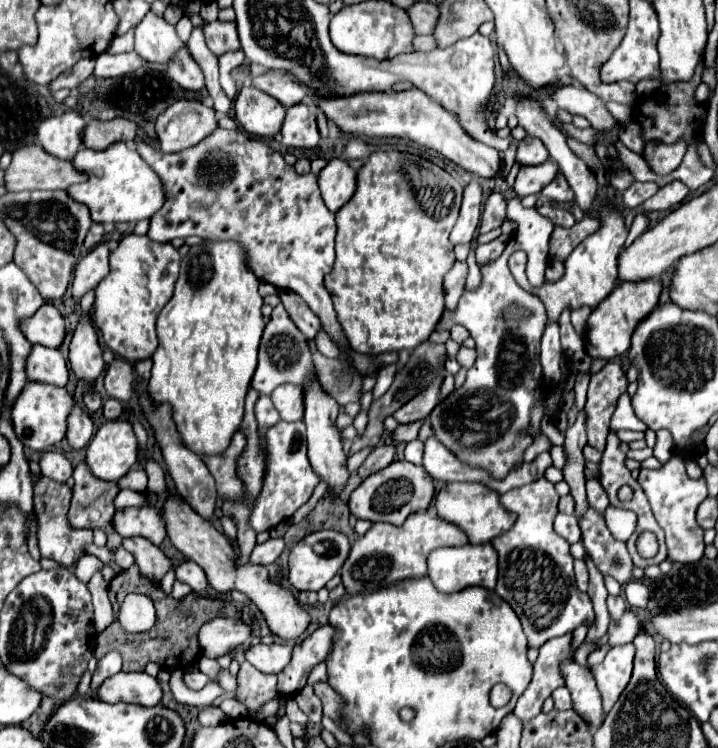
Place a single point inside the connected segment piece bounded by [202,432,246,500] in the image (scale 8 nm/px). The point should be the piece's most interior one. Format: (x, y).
(223, 468)

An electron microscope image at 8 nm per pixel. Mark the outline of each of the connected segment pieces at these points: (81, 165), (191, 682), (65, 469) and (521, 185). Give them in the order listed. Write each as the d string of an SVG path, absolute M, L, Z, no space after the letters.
M112 144L112 148L106 148L104 152L92 152L90 148L82 148L72 158L72 164L76 170L86 172L88 180L70 186L66 192L72 200L88 206L94 222L138 222L154 216L160 204L164 204L164 190L160 178L130 144Z
M184 672L184 684L190 690L202 690L208 682L210 682L210 678L204 676L202 672Z
M44 452L40 460L40 468L46 478L52 478L56 482L66 482L72 476L70 460L60 452Z
M552 160L538 166L522 166L516 176L514 190L518 198L524 198L528 194L538 194L546 184L550 184L556 178L556 174L558 174L558 164Z

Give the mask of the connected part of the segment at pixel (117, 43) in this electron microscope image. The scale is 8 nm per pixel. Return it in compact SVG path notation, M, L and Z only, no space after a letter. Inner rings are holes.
M130 28L126 34L114 38L106 52L118 54L118 52L130 52L130 50L134 50L134 28Z

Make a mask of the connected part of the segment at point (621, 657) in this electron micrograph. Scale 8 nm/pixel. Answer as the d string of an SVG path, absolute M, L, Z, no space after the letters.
M624 644L614 646L606 654L602 664L592 666L592 674L598 682L606 714L612 710L622 690L626 688L632 674L632 662L634 662L634 644Z

